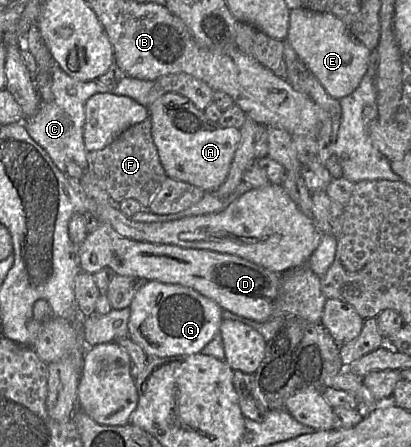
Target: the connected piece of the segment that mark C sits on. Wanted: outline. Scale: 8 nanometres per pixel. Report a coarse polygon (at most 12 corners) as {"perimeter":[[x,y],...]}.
{"perimeter":[[37,24],[27,33],[37,65],[50,67],[52,102],[24,118],[34,141],[67,176],[86,170],[85,103],[112,92],[55,62]]}

